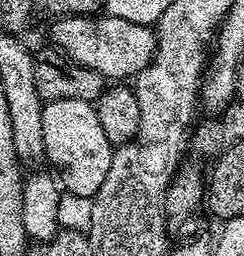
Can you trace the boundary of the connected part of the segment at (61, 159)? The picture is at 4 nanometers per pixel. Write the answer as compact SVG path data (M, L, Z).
M50 100L42 110L42 142L47 163L52 163L64 192L79 196L96 195L106 170L110 170L114 146L98 122L95 107L86 100Z

